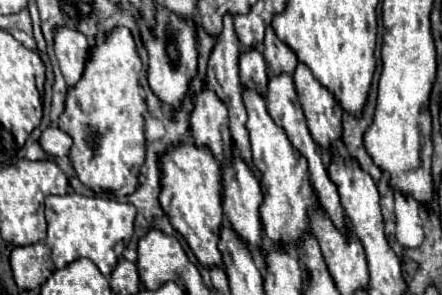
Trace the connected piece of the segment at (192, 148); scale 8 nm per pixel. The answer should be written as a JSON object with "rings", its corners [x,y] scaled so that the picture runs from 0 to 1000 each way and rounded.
{"rings":[[[414,485],[391,498],[364,532],[369,573],[369,641],[360,661],[369,715],[382,729],[387,763],[414,797],[446,885],[468,905],[505,912],[505,864],[495,851],[495,797],[505,763],[505,614],[500,559],[482,539],[468,498],[446,498],[437,485]]]}

